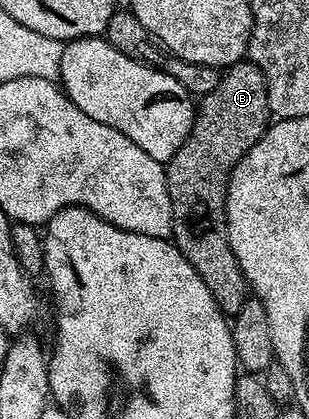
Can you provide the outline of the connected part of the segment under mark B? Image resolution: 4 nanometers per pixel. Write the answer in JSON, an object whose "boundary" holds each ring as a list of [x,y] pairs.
{"boundary":[[[248,59],[236,61],[234,65],[228,66],[222,72],[219,87],[215,87],[215,91],[200,98],[187,139],[165,165],[167,191],[171,195],[171,211],[173,212],[171,240],[177,250],[185,256],[187,263],[195,267],[203,283],[207,283],[207,291],[211,291],[215,303],[226,315],[237,313],[239,307],[243,307],[243,303],[247,300],[245,276],[231,251],[229,231],[225,228],[225,200],[229,190],[229,180],[239,159],[264,135],[270,124],[267,83],[263,71],[254,61]]]}

